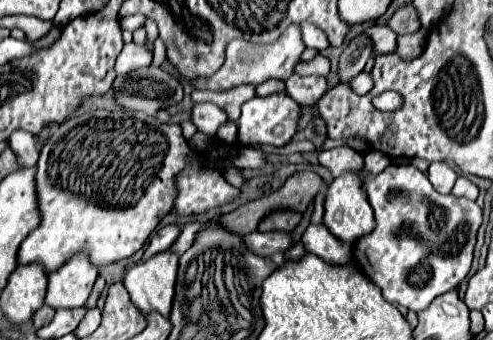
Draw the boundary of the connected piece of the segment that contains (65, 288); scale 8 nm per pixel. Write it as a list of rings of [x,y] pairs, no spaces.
[[[75,254],[57,272],[49,274],[45,304],[59,308],[79,308],[87,302],[97,278],[97,268],[91,266],[85,254]]]

